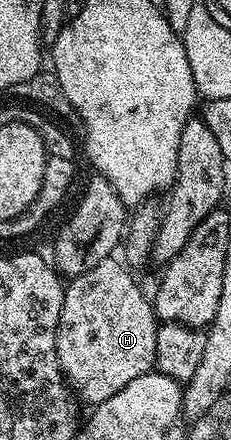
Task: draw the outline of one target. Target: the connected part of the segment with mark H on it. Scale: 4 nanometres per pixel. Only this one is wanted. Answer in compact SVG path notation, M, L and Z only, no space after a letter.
M106 259L93 265L89 273L74 276L63 293L57 329L59 368L72 392L90 405L109 401L113 393L125 389L129 381L146 375L155 365L159 328L155 308L148 292L146 295L139 288L132 272L117 260Z

